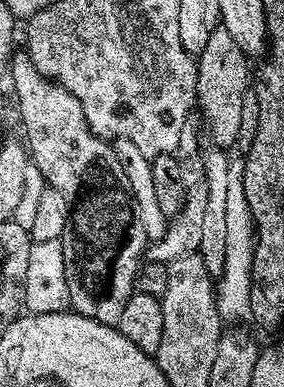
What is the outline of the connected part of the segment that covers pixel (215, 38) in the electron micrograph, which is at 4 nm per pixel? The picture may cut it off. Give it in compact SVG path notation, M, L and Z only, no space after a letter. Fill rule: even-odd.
M218 28L208 35L204 51L197 54L196 64L196 109L204 122L205 128L214 129L213 144L219 147L234 147L240 135L243 100L252 85L252 65L246 53L240 51L239 45L232 40L232 35L224 28ZM250 65L251 69L250 69Z

